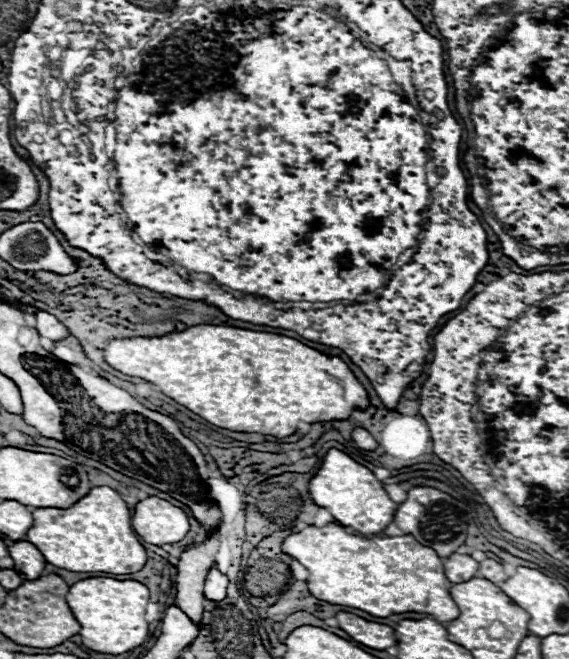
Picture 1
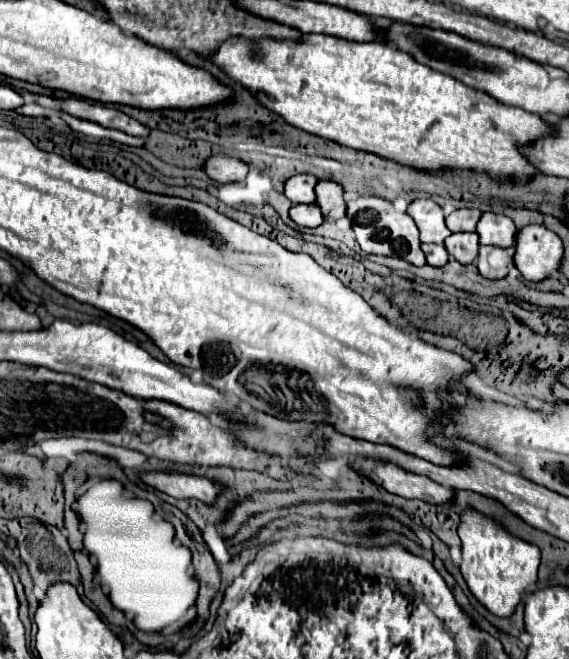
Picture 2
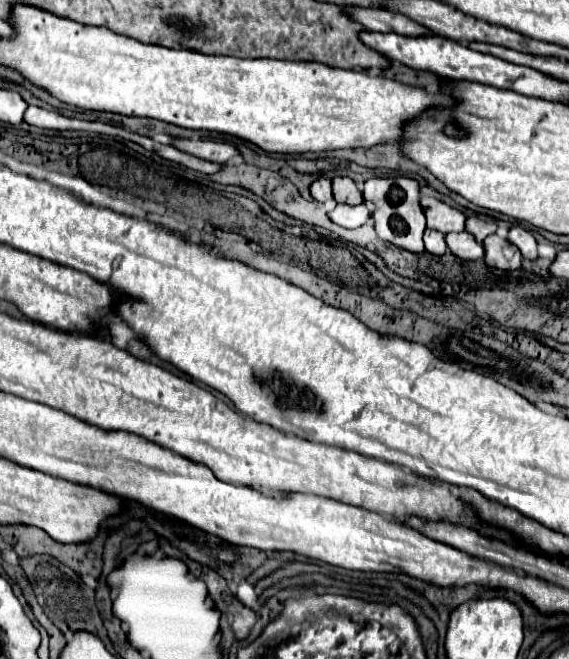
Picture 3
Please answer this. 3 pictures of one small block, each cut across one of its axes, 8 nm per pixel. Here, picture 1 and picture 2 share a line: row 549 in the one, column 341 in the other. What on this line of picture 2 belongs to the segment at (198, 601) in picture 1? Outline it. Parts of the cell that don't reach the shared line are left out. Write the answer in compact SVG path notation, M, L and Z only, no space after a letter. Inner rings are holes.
M336 182L316 184L316 204L324 212L324 220L338 220L346 216L346 204L342 200L342 186Z

